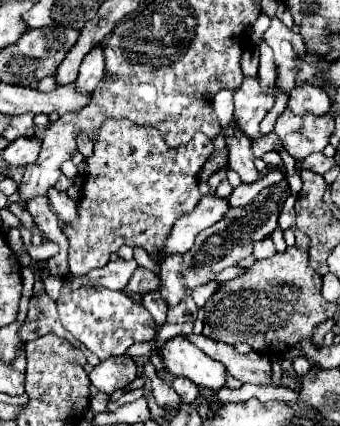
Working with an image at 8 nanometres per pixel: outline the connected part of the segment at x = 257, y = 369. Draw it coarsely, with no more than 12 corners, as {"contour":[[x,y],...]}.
{"contour":[[187,336],[243,384],[273,384],[265,354],[237,354],[231,344]]}

